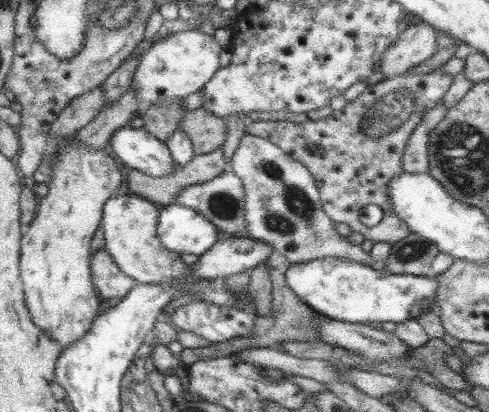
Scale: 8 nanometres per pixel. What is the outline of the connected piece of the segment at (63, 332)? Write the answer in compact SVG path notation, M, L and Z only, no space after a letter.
M74 135L70 137L60 137L58 144L58 151L53 156L53 166L51 166L51 182L48 183L49 191L44 197L39 198L38 211L33 221L29 223L29 231L22 236L20 241L20 278L23 282L25 306L29 310L29 318L38 327L40 331L44 331L49 337L52 337L61 347L69 347L72 343L79 341L93 323L93 320L100 315L102 308L105 306L105 302L97 294L97 289L94 287L92 282L92 272L90 271L90 260L91 260L91 244L96 229L102 225L102 213L104 210L105 202L113 195L122 183L127 181L127 178L123 177L121 171L116 167L113 157L105 154L103 149L93 149L84 144L84 141L76 139Z

